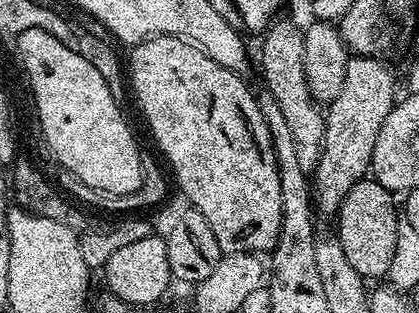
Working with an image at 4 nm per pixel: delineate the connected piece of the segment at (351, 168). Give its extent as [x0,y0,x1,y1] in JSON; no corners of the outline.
[310,56,398,216]

